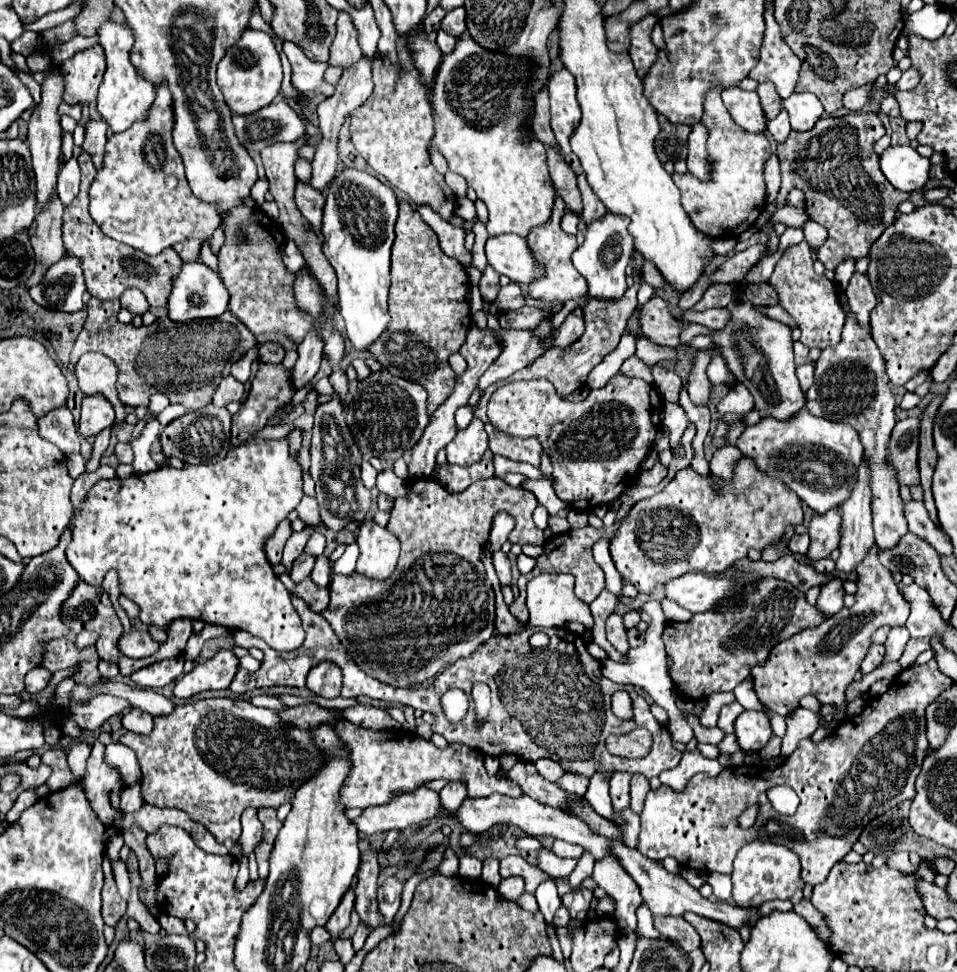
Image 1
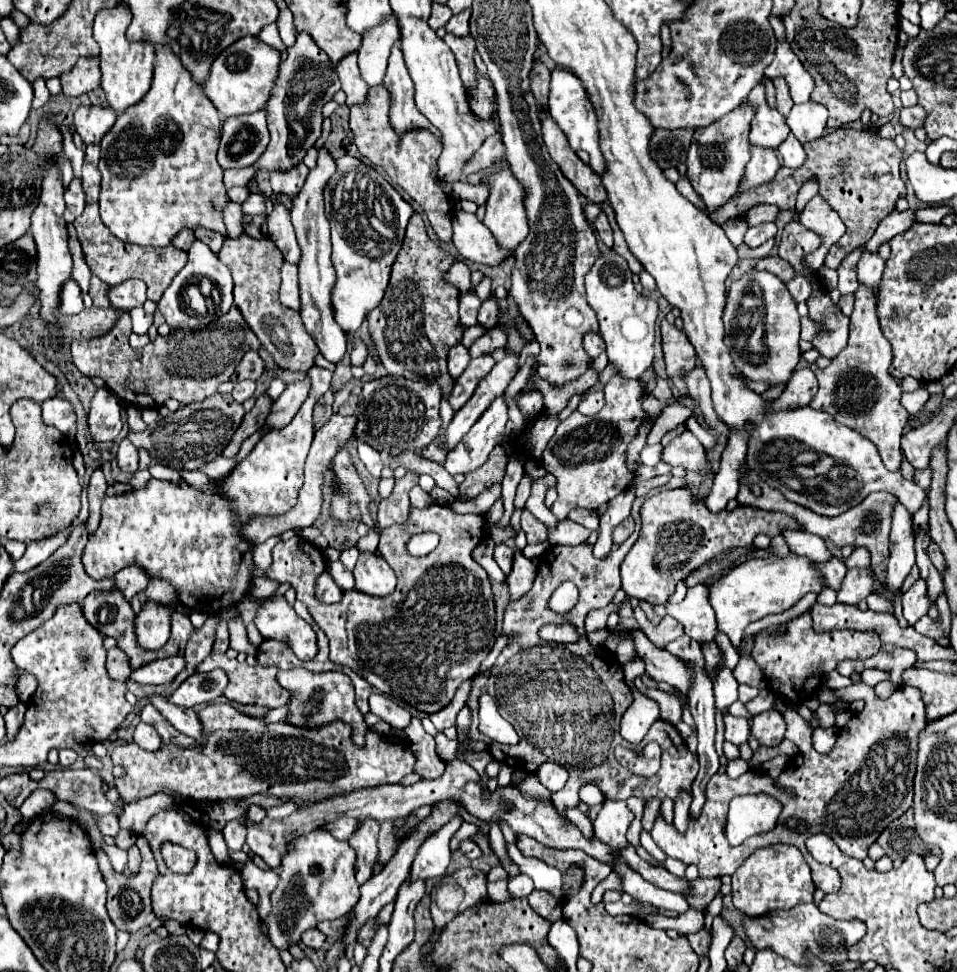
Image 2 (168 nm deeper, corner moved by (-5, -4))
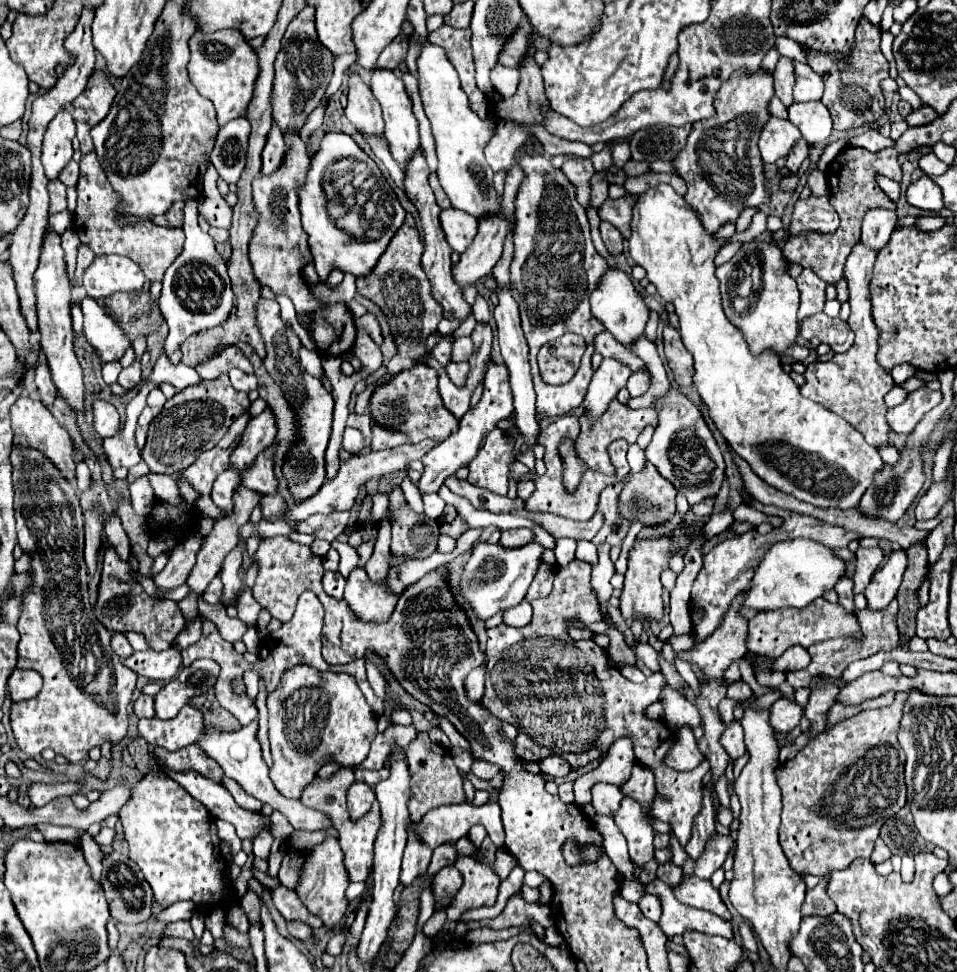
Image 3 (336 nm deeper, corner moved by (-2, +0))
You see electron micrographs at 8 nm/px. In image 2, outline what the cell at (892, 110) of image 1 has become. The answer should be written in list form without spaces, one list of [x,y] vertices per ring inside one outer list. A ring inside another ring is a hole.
[[[922,106],[902,108],[902,112],[900,112],[900,122],[912,130],[916,130],[918,126],[924,126],[924,120],[926,120],[926,110]]]

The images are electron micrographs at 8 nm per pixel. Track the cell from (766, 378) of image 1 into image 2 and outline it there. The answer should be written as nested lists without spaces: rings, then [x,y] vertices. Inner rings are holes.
[[[752,268],[740,280],[734,280],[728,290],[724,330],[726,346],[744,376],[750,380],[766,380],[770,386],[790,380],[800,360],[800,316],[794,298],[786,292],[786,284],[778,276]]]

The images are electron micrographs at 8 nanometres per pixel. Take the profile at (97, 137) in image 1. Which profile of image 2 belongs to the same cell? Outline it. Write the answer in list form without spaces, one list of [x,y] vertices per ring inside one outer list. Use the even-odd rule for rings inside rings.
[[[80,106],[74,112],[76,132],[82,136],[84,144],[98,144],[102,136],[112,128],[116,120],[114,108],[104,106]]]

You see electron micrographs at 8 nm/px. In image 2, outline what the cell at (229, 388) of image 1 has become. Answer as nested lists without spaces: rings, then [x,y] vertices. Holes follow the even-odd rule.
[[[240,380],[240,382],[234,384],[232,396],[234,396],[234,400],[244,402],[244,400],[248,400],[248,398],[254,396],[254,390],[256,390],[256,382],[254,380]]]

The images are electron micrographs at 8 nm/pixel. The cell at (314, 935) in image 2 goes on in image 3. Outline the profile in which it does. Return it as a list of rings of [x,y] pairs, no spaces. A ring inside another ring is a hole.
[[[287,922],[287,930],[297,940],[309,940],[309,938],[313,938],[311,926],[309,924],[303,924],[303,922]]]

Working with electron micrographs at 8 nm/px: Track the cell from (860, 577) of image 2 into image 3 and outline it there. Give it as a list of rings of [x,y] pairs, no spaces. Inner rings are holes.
[[[879,546],[875,548],[857,548],[855,552],[857,556],[857,562],[855,562],[855,574],[853,574],[853,592],[855,594],[861,594],[867,584],[871,582],[871,576],[875,574],[875,570],[879,568],[879,562],[883,560],[883,550]]]

